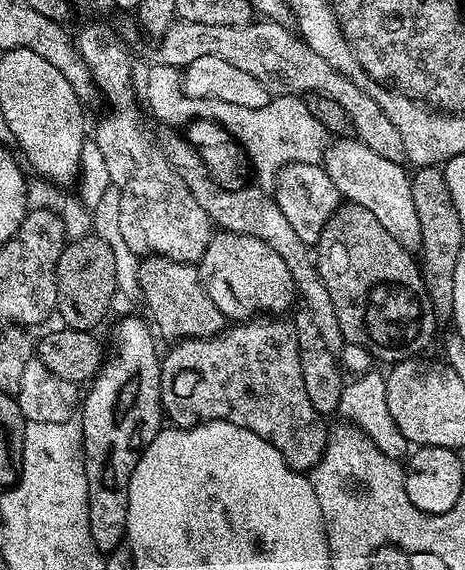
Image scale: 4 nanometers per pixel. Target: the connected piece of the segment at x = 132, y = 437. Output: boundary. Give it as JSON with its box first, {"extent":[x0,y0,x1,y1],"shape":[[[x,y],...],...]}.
{"extent":[78,316,162,554],"shape":[[[128,316],[117,322],[116,333],[112,336],[116,353],[113,356],[111,353],[100,371],[92,377],[87,385],[88,393],[83,393],[82,407],[78,412],[84,439],[90,538],[94,538],[94,546],[98,546],[98,550],[105,554],[125,543],[130,474],[134,474],[134,466],[138,466],[138,458],[145,446],[162,427],[162,356],[159,351],[156,353],[156,344],[152,341],[153,329],[145,324],[136,316]]]}

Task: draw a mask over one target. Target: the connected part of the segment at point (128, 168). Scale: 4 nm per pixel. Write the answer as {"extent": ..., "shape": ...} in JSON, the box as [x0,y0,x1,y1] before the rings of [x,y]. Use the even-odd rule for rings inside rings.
{"extent":[78,27,214,264],"shape":[[[110,27],[106,32],[100,32],[100,36],[78,36],[78,47],[80,57],[86,62],[86,66],[92,75],[92,83],[97,89],[113,104],[116,109],[109,116],[104,116],[100,120],[100,125],[96,128],[94,143],[101,151],[102,158],[105,159],[106,167],[110,178],[121,192],[121,206],[119,207],[119,225],[122,228],[122,235],[126,238],[126,243],[130,249],[136,252],[137,256],[143,258],[149,254],[165,256],[178,262],[196,264],[206,254],[206,246],[210,242],[214,225],[212,220],[194,202],[194,194],[186,190],[186,182],[178,178],[178,174],[170,166],[170,162],[164,157],[164,149],[159,143],[156,144],[148,137],[148,132],[144,129],[144,124],[140,121],[140,112],[132,103],[138,100],[138,92],[132,89],[132,76],[128,71],[132,68],[132,60],[128,57],[128,52],[116,41],[117,33]]]}

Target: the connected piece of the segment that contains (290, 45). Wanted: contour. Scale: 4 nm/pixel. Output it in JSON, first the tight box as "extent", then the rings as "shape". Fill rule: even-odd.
{"extent":[159,18,405,164],"shape":[[[264,18],[259,22],[242,26],[206,26],[206,22],[177,19],[168,27],[166,34],[159,37],[159,63],[183,70],[197,58],[221,56],[226,58],[226,62],[234,62],[238,70],[246,70],[246,74],[250,74],[273,97],[325,92],[348,115],[349,122],[356,127],[355,135],[368,144],[374,154],[382,154],[382,158],[390,158],[390,162],[395,164],[405,163],[402,137],[373,98],[354,86],[345,74],[334,70],[325,59],[314,54],[295,31],[287,32],[285,25],[270,19]]]}

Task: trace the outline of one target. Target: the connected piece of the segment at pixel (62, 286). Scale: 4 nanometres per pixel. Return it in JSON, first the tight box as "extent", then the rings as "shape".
{"extent":[55,234,118,332],"shape":[[[89,234],[77,240],[68,240],[62,250],[62,258],[58,258],[58,270],[56,271],[56,307],[55,311],[65,325],[69,328],[77,328],[79,332],[96,330],[96,327],[104,320],[112,299],[117,299],[118,293],[115,282],[114,253],[99,235]]]}

